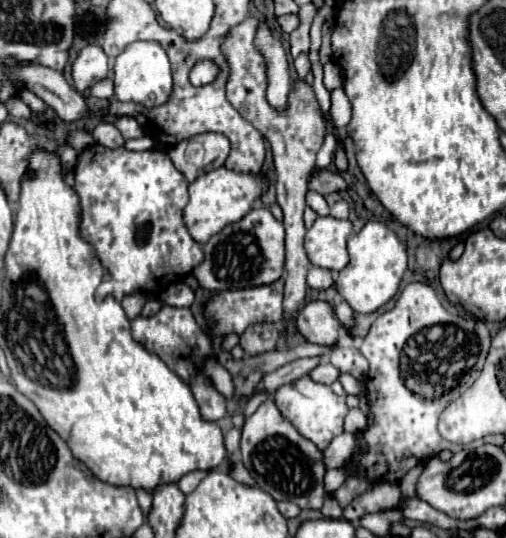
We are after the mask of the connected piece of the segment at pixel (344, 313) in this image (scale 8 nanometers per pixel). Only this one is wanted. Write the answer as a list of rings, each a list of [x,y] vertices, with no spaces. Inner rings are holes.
[[[368,221],[356,235],[348,239],[348,253],[350,253],[350,263],[340,271],[338,281],[336,281],[336,291],[348,301],[342,301],[334,305],[336,317],[344,327],[356,325],[354,313],[374,313],[382,305],[386,305],[400,289],[400,281],[408,269],[408,257],[406,257],[406,247],[400,241],[400,237],[386,227],[382,221]]]

